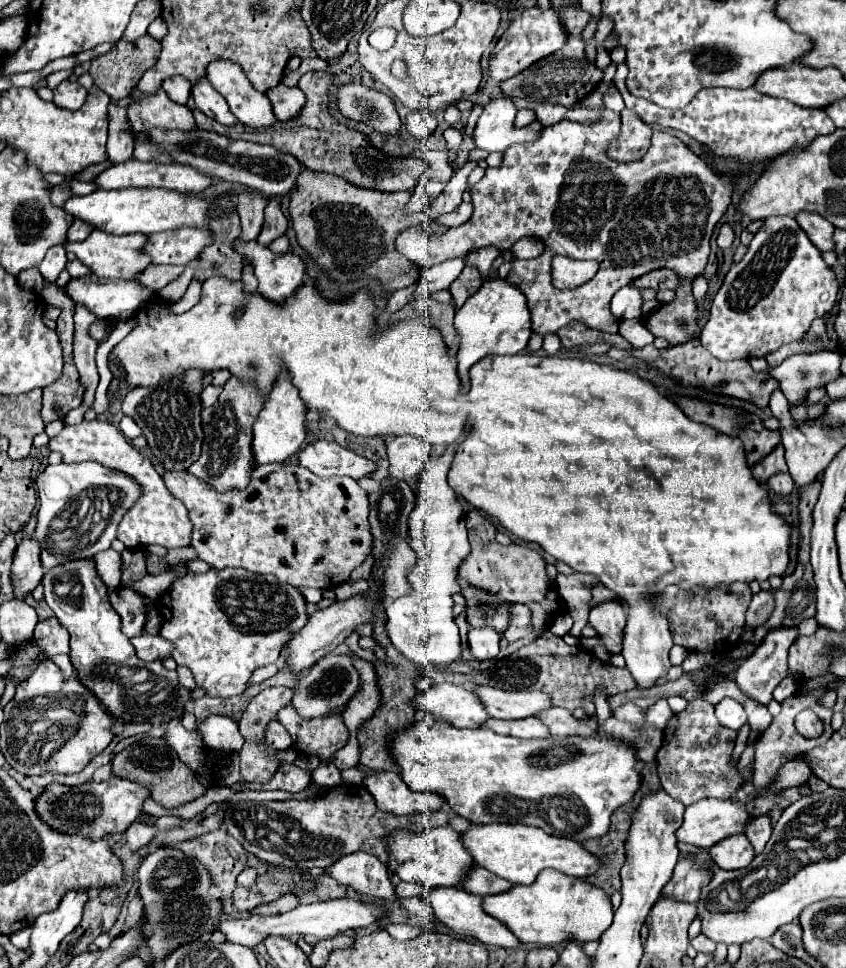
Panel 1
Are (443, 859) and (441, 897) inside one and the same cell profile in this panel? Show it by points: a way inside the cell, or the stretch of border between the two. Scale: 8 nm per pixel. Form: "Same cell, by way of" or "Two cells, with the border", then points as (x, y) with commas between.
Two cells, with the border (432, 891), (435, 888), (442, 887), (463, 887)

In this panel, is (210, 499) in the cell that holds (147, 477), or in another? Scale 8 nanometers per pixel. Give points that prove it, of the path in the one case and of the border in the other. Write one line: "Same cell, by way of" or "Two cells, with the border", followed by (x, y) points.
Two cells, with the border (162, 476), (167, 490), (187, 507), (189, 518), (192, 522), (190, 546)

